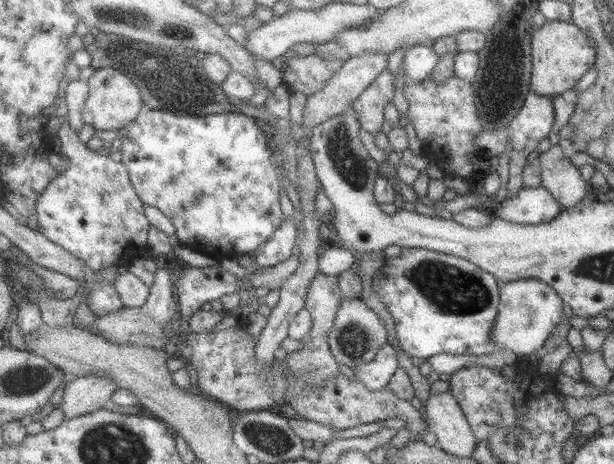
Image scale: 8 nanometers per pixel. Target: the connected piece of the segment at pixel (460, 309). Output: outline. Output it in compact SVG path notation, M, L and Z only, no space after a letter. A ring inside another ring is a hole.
M402 248L396 258L385 258L372 283L395 320L402 350L413 358L426 360L442 353L480 358L496 349L491 332L498 314L501 284L476 264L427 248Z

